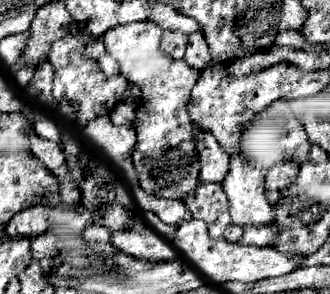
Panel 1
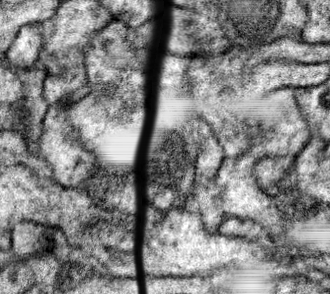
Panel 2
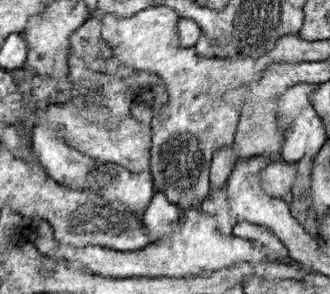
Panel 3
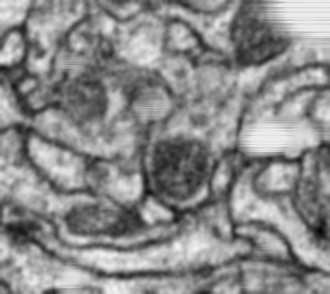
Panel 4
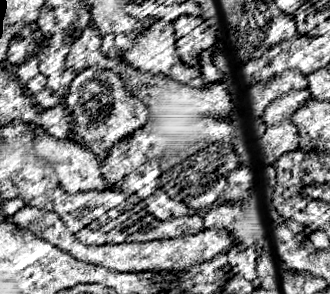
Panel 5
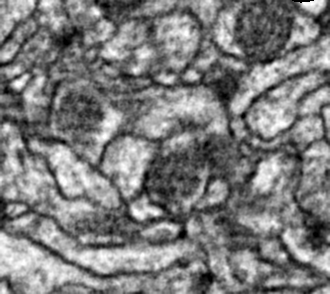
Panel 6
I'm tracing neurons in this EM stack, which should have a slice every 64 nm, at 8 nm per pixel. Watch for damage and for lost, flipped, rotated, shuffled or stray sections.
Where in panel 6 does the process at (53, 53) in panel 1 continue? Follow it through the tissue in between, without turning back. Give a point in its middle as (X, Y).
(83, 118)

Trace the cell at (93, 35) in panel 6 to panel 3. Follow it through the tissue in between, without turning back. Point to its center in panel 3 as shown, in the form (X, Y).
(185, 133)

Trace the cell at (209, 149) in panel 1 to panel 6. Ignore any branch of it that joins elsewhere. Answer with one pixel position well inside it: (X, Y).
(218, 193)

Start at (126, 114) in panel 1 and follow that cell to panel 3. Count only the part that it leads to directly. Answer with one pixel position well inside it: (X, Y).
(146, 116)

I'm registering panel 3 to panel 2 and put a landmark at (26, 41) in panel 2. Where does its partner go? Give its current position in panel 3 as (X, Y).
(14, 46)

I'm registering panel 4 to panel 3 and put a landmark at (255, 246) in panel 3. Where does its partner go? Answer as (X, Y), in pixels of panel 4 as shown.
(256, 243)

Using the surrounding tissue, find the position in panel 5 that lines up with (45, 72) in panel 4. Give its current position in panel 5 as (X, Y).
(57, 70)

